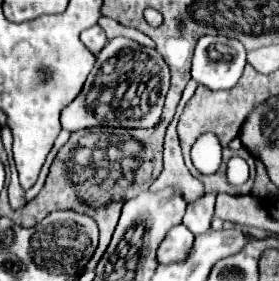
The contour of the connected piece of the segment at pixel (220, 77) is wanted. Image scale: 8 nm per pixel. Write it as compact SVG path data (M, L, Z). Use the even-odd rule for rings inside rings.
M204 35L198 39L192 57L192 79L208 89L230 89L246 65L244 45L226 35Z

